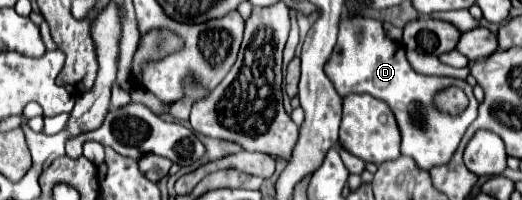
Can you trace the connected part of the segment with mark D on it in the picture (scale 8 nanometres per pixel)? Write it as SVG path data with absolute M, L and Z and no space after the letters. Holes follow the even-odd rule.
M344 17L340 21L334 53L326 63L324 71L328 73L338 95L344 97L350 93L368 93L384 101L398 121L398 129L402 135L402 155L412 157L416 165L426 171L430 171L434 165L444 165L450 161L464 131L476 119L478 101L472 93L472 87L464 79L430 77L416 73L406 61L402 45L388 39L382 23L376 19ZM448 87L460 87L468 95L468 107L456 117L448 113L432 113L432 99Z

